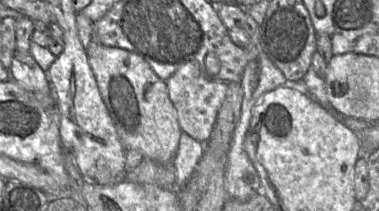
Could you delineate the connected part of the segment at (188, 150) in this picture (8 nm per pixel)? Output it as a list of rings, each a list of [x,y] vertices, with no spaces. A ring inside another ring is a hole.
[[[182,133],[178,151],[172,160],[178,187],[183,187],[189,182],[204,153],[204,143],[195,140],[186,133]]]

